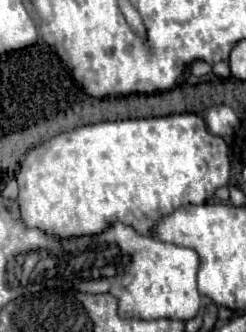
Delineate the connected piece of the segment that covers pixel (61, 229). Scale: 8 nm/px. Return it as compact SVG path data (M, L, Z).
M174 114L174 116L160 116L160 118L136 118L136 120L116 120L116 122L98 122L98 124L86 124L80 128L74 128L70 132L62 132L54 136L52 140L32 148L22 162L20 174L18 174L18 208L20 208L20 218L24 220L26 228L40 228L42 232L48 232L50 236L60 236L60 240L66 238L76 238L76 236L96 236L110 228L114 222L122 222L132 226L138 234L142 236L154 236L156 224L172 214L180 206L188 204L204 204L214 196L214 190L220 186L226 186L230 180L230 160L228 160L228 146L220 136L214 136L208 132L206 122L196 116L196 114Z

